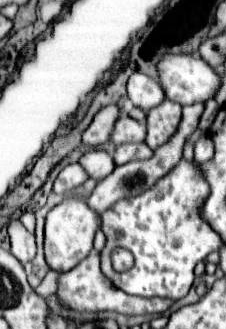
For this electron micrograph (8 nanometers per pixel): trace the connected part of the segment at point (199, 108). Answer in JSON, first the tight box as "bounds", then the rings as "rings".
{"bounds":[88,103,204,213],"rings":[[[202,103],[184,107],[182,123],[180,123],[176,135],[172,135],[172,139],[170,139],[166,145],[158,147],[158,149],[154,151],[154,157],[152,157],[152,159],[148,159],[148,161],[132,161],[132,163],[126,163],[126,165],[116,167],[106,179],[102,179],[102,181],[94,187],[92,195],[88,197],[88,207],[94,209],[94,211],[98,211],[98,213],[104,213],[104,211],[106,211],[108,207],[112,207],[116,201],[120,201],[120,199],[128,199],[128,197],[136,197],[136,195],[148,191],[150,187],[154,187],[156,181],[162,179],[164,175],[168,175],[168,171],[174,169],[174,167],[178,165],[178,161],[182,159],[182,147],[184,147],[184,141],[196,131],[202,111],[204,111],[204,105],[202,105]]]}

